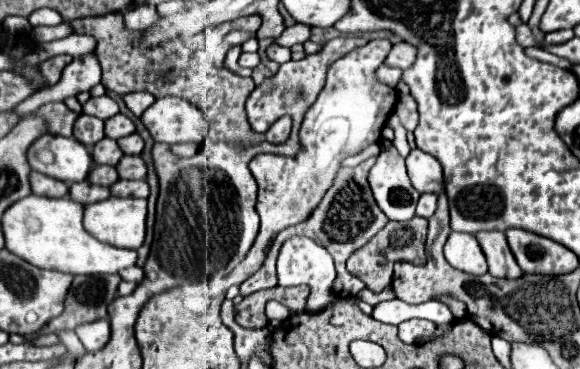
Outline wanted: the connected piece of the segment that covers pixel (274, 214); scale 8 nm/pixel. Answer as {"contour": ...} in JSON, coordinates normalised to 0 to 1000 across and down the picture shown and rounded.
{"contour":[[[638,108],[628,125],[610,130],[566,184],[562,228],[548,255],[545,276],[524,309],[514,374],[517,412],[510,423],[483,417],[445,417],[431,439],[431,466],[445,493],[445,547],[441,575],[448,580],[448,629],[438,667],[424,688],[390,759],[400,770],[421,764],[445,721],[466,672],[469,645],[493,612],[528,596],[552,547],[552,531],[569,509],[586,439],[597,423],[617,417],[631,396],[655,379],[655,352],[683,282],[683,244],[655,228],[645,211],[645,190],[662,168],[676,119],[669,108]]]}

